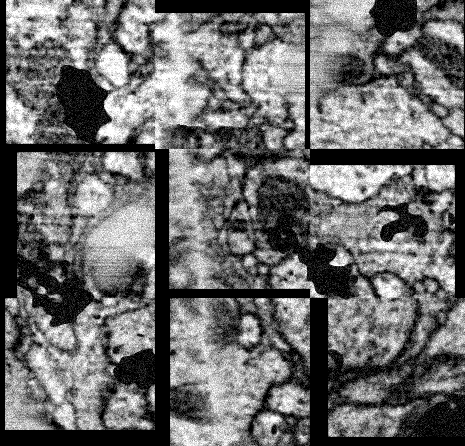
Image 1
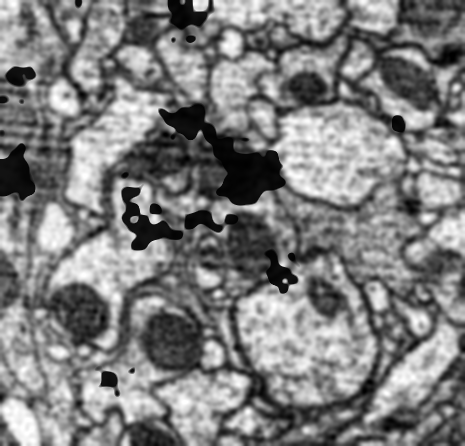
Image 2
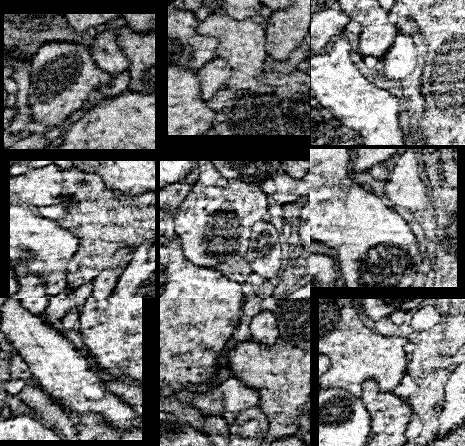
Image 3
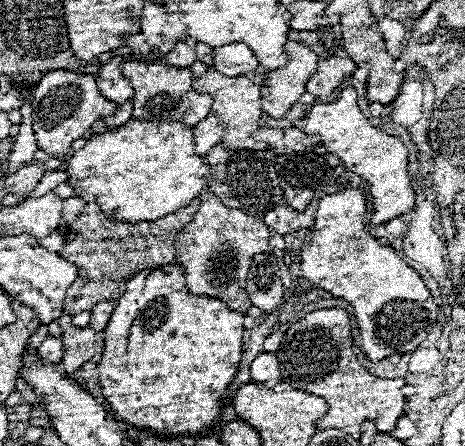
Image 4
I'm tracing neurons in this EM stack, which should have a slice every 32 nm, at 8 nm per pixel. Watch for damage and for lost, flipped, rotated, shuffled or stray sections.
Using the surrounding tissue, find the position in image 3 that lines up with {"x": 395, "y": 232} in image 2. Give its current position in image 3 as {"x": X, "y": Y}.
{"x": 81, "y": 225}

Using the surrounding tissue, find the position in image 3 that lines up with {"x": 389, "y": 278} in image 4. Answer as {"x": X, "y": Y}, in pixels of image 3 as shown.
{"x": 375, "y": 224}

